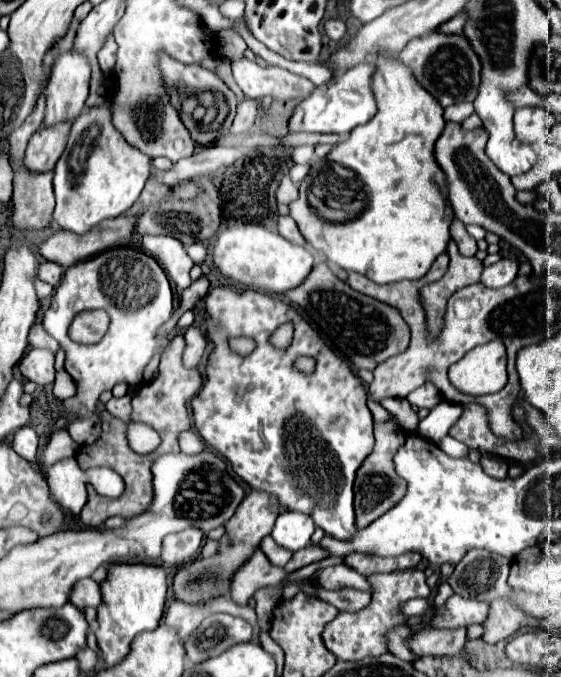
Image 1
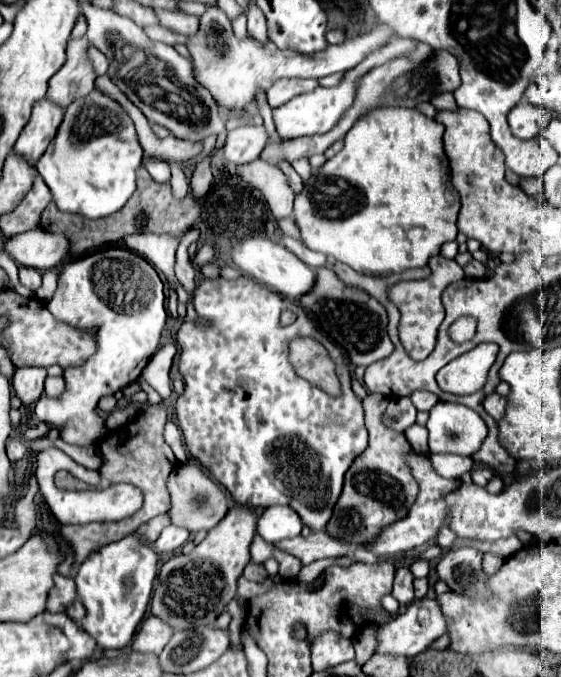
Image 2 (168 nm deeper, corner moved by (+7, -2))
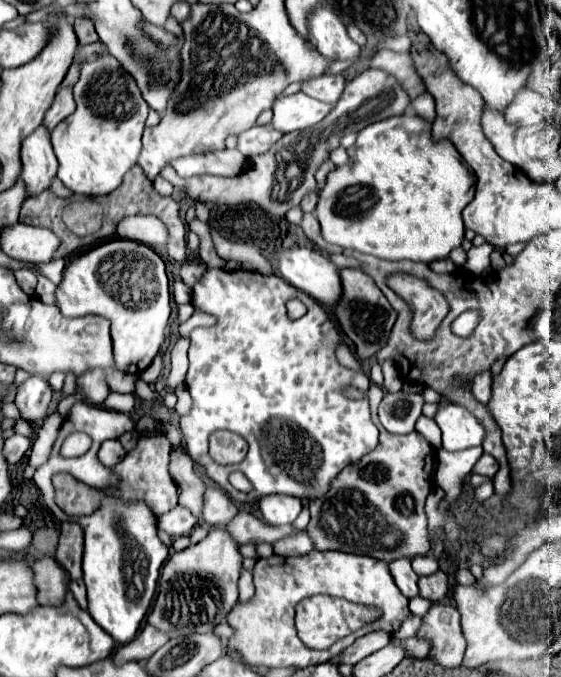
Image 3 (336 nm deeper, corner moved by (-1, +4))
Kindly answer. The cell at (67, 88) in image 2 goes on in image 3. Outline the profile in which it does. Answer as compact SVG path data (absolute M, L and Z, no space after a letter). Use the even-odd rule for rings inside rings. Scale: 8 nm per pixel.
M61 88L55 94L55 100L51 104L51 108L45 112L43 118L43 126L51 132L63 118L67 118L71 112L75 112L75 100L73 100L73 92L71 88Z

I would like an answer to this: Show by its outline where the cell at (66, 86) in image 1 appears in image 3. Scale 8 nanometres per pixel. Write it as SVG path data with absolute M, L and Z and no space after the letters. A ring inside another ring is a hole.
M39 126L21 146L21 162L23 162L23 182L29 196L41 194L51 188L51 182L57 174L57 158L51 148L49 132Z

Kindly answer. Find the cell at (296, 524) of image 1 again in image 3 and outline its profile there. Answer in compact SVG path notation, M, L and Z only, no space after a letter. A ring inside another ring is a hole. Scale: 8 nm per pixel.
M269 494L259 500L259 510L263 520L271 526L291 524L301 512L301 500L285 494Z

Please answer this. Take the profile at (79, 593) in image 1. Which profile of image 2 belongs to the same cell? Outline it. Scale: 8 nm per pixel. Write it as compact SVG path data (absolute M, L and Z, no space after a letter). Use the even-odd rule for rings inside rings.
M61 574L55 576L55 586L47 598L47 610L49 612L63 612L77 600L77 586L71 578L65 578Z

